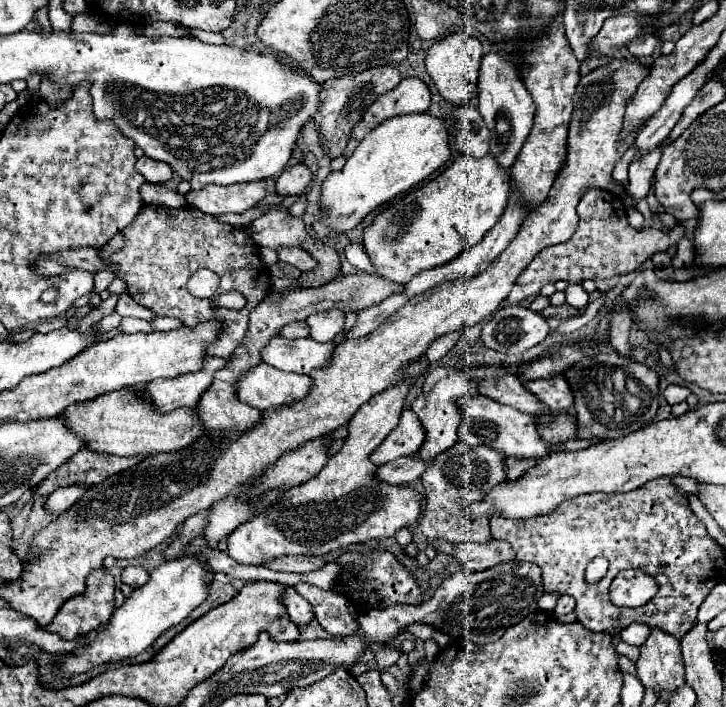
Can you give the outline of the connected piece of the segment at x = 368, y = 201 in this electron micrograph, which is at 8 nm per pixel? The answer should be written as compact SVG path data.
M428 112L402 114L384 120L370 132L346 160L344 168L332 172L322 184L320 218L312 224L318 238L336 236L356 228L366 214L376 210L386 200L402 194L436 172L450 158L448 122Z

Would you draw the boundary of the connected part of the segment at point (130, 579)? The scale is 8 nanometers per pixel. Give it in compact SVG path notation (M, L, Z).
M128 566L122 570L122 582L132 588L144 586L146 580L148 580L148 572L144 566Z

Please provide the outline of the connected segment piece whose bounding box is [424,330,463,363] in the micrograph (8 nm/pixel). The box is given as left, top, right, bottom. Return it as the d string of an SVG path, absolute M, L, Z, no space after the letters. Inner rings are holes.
M463 330L444 335L434 341L425 353L425 358L430 363L441 360L445 354L454 347L459 340Z

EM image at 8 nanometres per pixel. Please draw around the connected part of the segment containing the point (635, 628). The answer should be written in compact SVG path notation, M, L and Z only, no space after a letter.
M630 624L620 634L622 640L626 640L628 644L634 644L634 646L642 646L642 642L646 642L648 636L650 636L650 628L644 626L644 624Z

